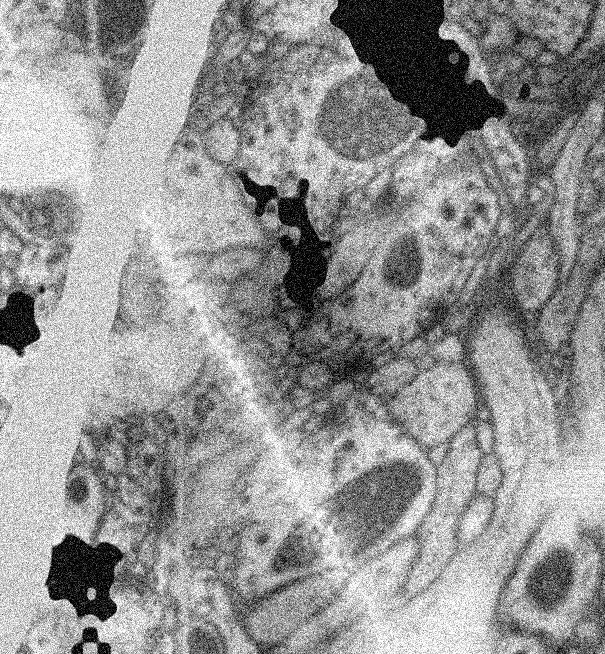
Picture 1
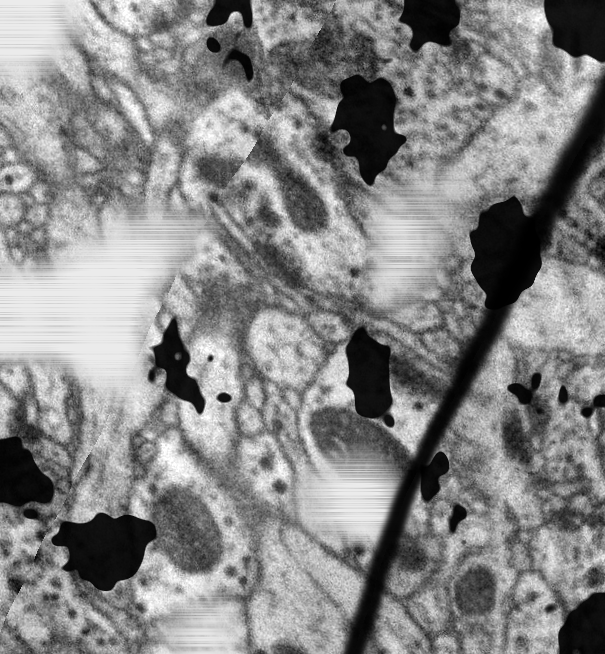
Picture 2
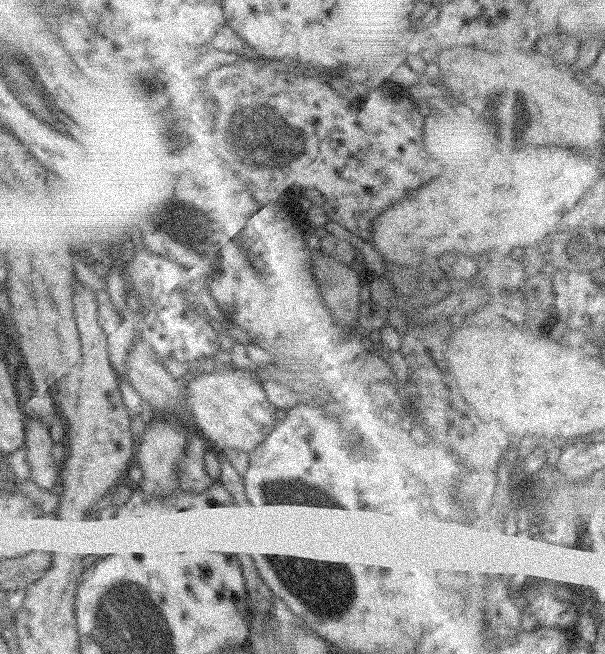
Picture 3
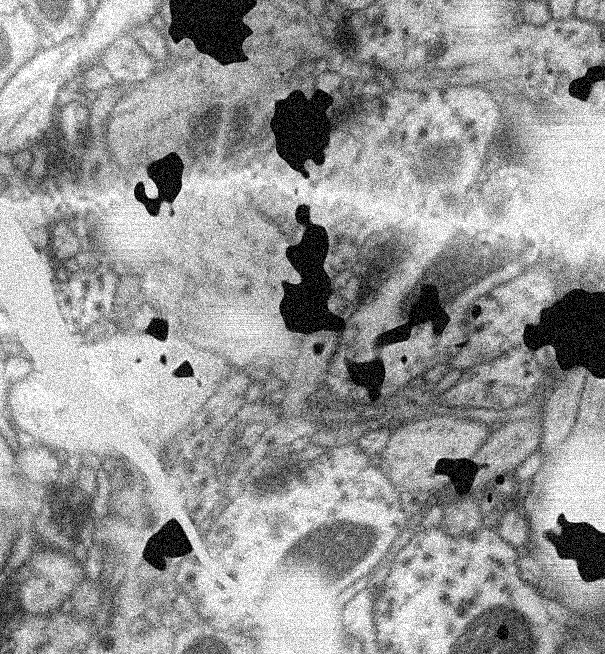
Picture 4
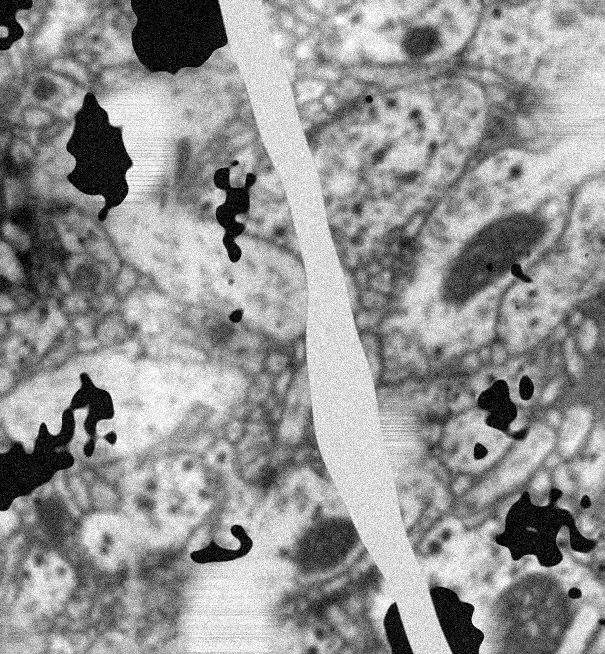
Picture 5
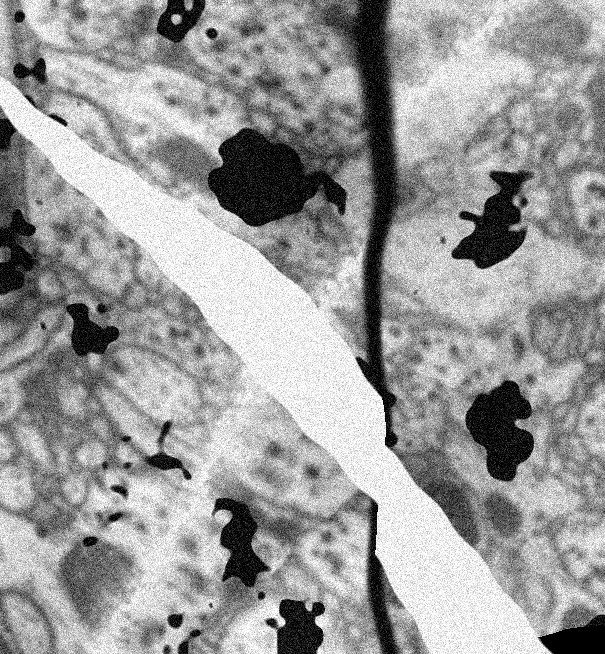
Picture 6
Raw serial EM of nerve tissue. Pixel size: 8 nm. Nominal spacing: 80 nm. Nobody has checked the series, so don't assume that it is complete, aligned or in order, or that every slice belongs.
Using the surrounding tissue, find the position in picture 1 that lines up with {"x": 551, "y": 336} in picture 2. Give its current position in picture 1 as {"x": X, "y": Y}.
{"x": 128, "y": 407}

